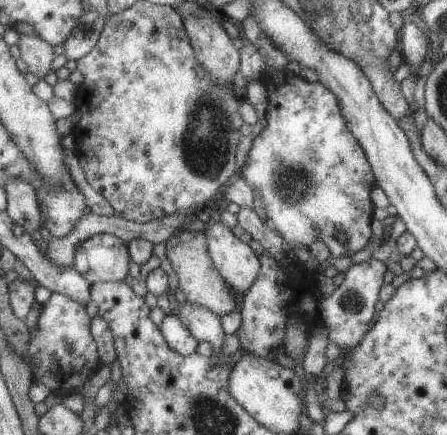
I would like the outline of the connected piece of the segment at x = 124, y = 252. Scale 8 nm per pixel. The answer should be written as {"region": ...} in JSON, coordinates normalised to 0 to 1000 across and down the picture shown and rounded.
{"region":[[[215,538],[174,563],[166,614],[208,657],[219,648],[277,646],[298,595],[289,563],[246,538]]]}

